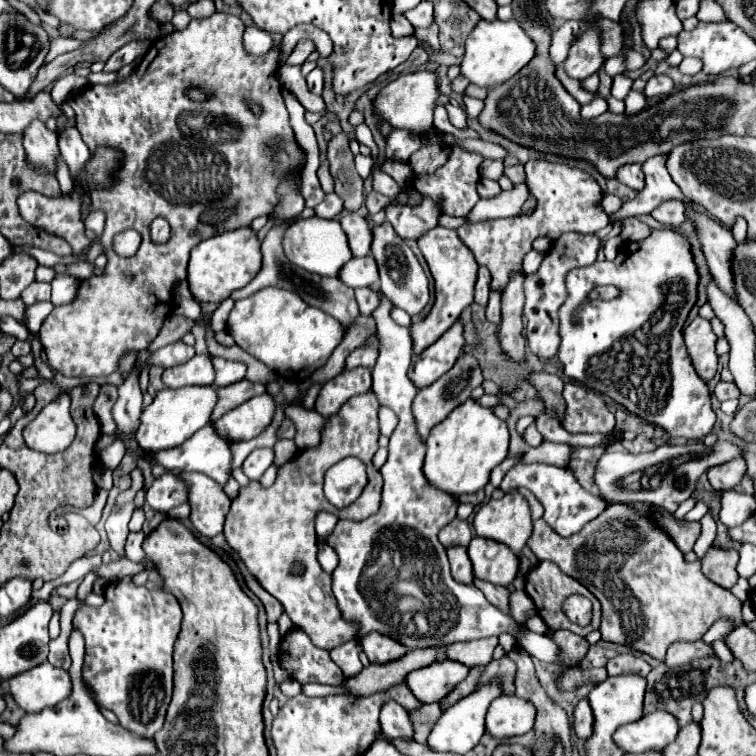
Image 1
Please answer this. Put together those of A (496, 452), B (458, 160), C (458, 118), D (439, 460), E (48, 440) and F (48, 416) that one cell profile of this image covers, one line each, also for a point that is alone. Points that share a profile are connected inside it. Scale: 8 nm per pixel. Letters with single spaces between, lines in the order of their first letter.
A D
B
C
E F

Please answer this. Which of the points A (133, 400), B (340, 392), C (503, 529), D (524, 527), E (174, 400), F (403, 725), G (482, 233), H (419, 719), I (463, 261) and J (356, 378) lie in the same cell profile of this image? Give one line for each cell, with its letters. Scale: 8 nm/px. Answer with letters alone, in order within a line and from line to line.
A
B J
C D
E
F
G
H
I

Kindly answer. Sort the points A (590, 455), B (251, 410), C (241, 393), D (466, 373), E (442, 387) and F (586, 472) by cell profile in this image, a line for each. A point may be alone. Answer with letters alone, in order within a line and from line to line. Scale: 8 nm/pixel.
A F
B
C
D E

